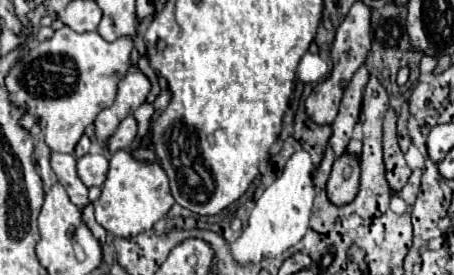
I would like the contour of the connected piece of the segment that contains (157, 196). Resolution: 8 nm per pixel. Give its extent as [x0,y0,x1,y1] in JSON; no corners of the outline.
[95,150,175,238]

